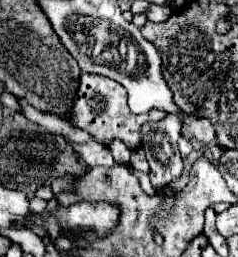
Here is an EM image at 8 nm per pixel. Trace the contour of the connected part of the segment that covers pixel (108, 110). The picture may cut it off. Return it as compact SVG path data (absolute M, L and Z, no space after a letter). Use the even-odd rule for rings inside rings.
M82 74L80 78L80 88L78 88L78 98L74 100L72 108L72 118L70 122L76 128L86 130L92 134L96 140L106 142L112 138L120 138L130 150L140 146L140 126L150 120L150 114L132 114L128 108L128 94L122 84L116 84L114 80L108 80L104 76L96 74Z

